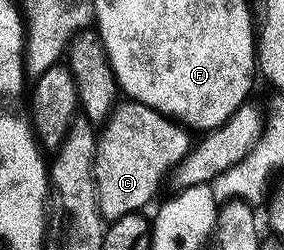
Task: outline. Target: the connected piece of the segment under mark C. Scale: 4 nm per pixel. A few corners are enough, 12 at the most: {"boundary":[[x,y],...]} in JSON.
{"boundary":[[118,112],[94,172],[107,223],[145,211],[192,141],[172,119]]}

